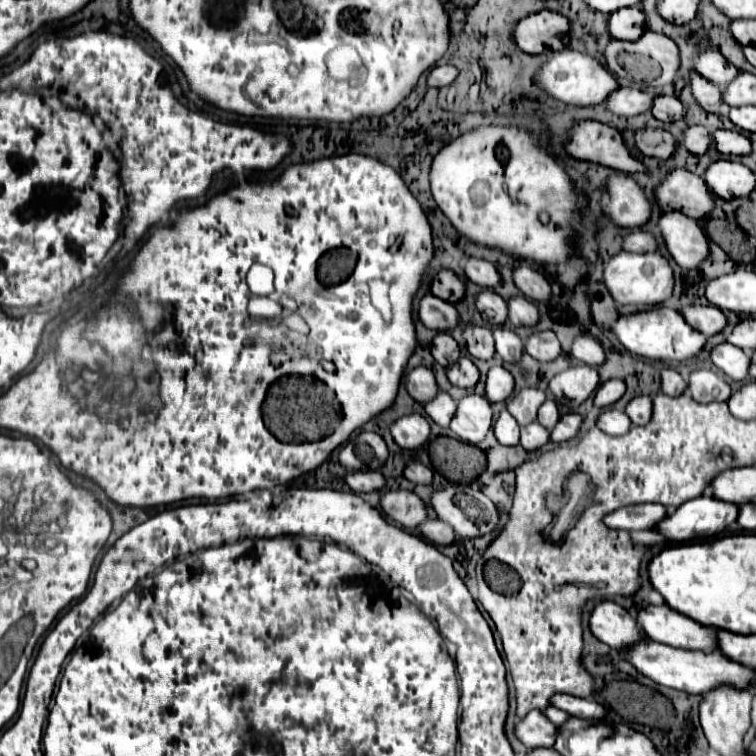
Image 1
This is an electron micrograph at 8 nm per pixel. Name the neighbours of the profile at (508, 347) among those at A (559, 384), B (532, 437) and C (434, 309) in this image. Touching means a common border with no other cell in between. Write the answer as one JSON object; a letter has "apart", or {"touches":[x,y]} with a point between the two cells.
{"A":"apart","B":"apart","C":"apart"}

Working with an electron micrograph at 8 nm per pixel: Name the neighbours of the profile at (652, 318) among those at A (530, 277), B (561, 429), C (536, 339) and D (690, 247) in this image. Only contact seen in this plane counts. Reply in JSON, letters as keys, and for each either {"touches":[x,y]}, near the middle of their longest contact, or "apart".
{"A":"apart","B":"apart","C":"apart","D":"apart"}

